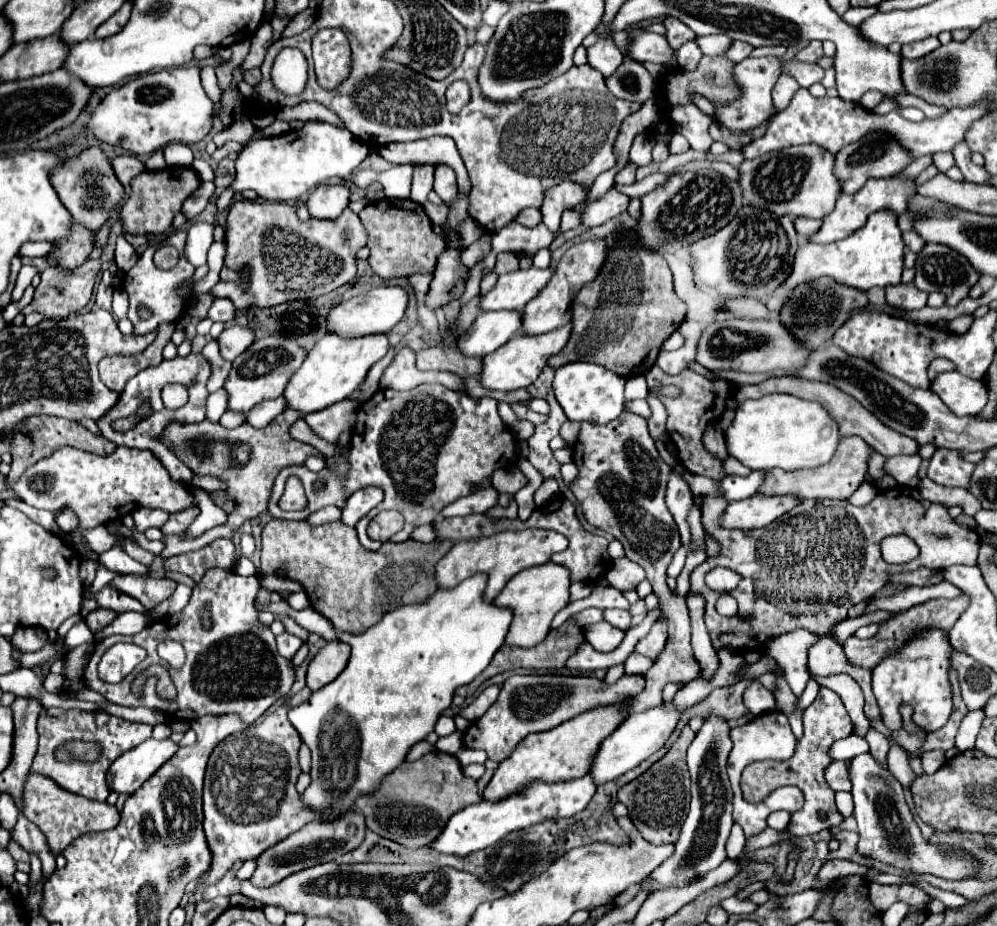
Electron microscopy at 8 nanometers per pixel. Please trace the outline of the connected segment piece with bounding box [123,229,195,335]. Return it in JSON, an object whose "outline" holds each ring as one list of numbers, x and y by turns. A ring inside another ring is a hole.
{"outline":[[181,229,181,231,177,231,175,235,171,235,171,237,165,241,167,245,173,245,173,247,177,247,177,251,179,251,179,263,177,263,173,269,163,271,163,269,157,269,157,267,155,267,155,263,153,263,153,253,155,253,157,247,151,245,151,247,147,247,147,249,139,255,137,263,123,275,123,289,125,289,127,295,129,295,127,319,133,323,133,335,147,335,147,333,153,333,159,323,163,323,163,321,173,323,173,321,177,321,177,319,185,313,187,303,177,295,177,285,183,283,183,281,187,281,187,279,191,279,191,275,195,273,195,267,193,267,193,265,185,259,185,255,183,255,185,239,187,239,187,231],[139,305,145,305,147,309,153,311,153,317,151,317,149,321,141,321,141,319,139,319,139,315,137,315,137,307,139,307]]}

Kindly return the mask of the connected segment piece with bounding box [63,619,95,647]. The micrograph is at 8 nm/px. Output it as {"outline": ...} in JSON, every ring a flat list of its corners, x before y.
{"outline":[[81,619,77,625,71,627,71,631,65,635,63,643,67,647,77,647,77,645,90,643,94,638,95,635,87,627,85,619]]}

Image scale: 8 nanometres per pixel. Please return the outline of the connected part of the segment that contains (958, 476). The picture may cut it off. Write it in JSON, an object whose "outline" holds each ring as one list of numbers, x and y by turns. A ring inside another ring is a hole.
{"outline":[[937,449,929,463,929,477,939,477,939,483,947,487,967,489,973,469,975,469,973,463,967,463,961,459,961,451]]}

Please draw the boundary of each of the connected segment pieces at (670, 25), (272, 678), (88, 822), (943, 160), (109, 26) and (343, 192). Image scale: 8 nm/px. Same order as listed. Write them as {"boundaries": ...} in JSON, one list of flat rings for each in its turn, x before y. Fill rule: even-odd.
{"boundaries":[[[667,17,665,21,663,21,663,25,667,27,667,41,669,41,669,45,677,51,683,43,687,43,689,39,695,39,697,35,685,25,685,23,681,23,679,19,675,19,675,17]],[[209,569,205,577,193,587,193,595,189,599,189,605,175,613,175,621,165,619,167,623,159,621,149,627,145,627,141,633,133,637,125,635,111,635,103,639,95,653,91,655,91,661,85,669,85,685,97,693,101,693,107,701,125,705,125,707,151,707,165,711,171,719,179,721,193,721,199,719,201,715,221,715,225,711,241,711,241,717,249,723,257,721,277,699,285,697,295,681,295,671,291,661,281,659,275,647,275,635,269,625,263,625,257,617,255,609,255,595,259,589,259,581,255,577,239,577,233,571,223,571,223,569],[205,601,211,603,211,613,213,613,213,629,205,631,199,621,199,609,205,605],[165,639,175,639,185,647,185,665,181,669,171,669,171,679,177,689,175,701,161,699,155,691,155,677,149,677,149,687,141,689,141,695,135,697,131,691,131,679,145,671,149,665,161,663,157,655,157,643],[113,643,135,643,139,647,147,649,147,659,121,683,111,685,105,683,97,677,97,665,107,651,109,645]],[[29,771,25,787,23,787,23,815,31,819,45,833,49,847,55,855,59,855,73,841,75,833,83,835,89,831,113,829,121,819,119,811,113,805,69,793,61,789,53,779,47,779,45,775,39,775,35,771]],[[935,153,935,155,933,155,933,161,935,161,935,165,937,165,937,169,939,169,941,173,945,173,949,167,955,165,955,159,953,159,951,153]],[[127,1,117,13,113,13,103,25,97,27,95,31,95,37,103,39,103,37,109,37,109,35,115,35,117,31,121,31,125,27,125,23,129,21,129,15,131,15,131,3]],[[319,185,307,199,313,219,335,219,349,205,349,189,343,185]]]}

